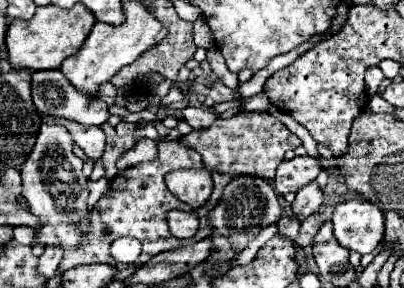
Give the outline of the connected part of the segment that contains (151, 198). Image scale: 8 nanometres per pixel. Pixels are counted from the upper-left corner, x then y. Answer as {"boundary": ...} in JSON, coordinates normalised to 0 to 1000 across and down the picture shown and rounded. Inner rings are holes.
{"boundary":[[[438,486],[394,493],[389,507],[394,507],[394,542],[381,559],[349,566],[334,580],[309,587],[295,597],[295,611],[275,618],[275,646],[270,646],[265,674],[225,729],[225,799],[220,799],[220,819],[200,833],[196,868],[156,882],[146,938],[171,938],[171,931],[196,924],[196,917],[245,917],[245,910],[280,917],[280,896],[270,882],[270,854],[275,854],[275,840],[285,826],[300,826],[300,819],[334,819],[354,847],[354,875],[349,875],[344,910],[364,910],[369,896],[379,896],[394,875],[438,868],[448,854],[483,847],[483,840],[493,840],[493,833],[502,833],[502,826],[512,826],[522,813],[527,792],[522,792],[522,778],[512,764],[512,736],[537,708],[537,694],[547,688],[547,667],[567,639],[572,611],[527,590],[527,639],[532,646],[527,646],[522,688],[498,722],[483,729],[488,750],[493,750],[493,799],[488,799],[488,813],[478,826],[458,826],[458,833],[433,826],[418,806],[418,785],[413,785],[413,736],[428,729],[428,722],[453,729],[453,736],[478,736],[478,722],[468,708],[438,694],[413,660],[403,611],[413,597],[428,597],[428,590],[443,590],[443,583],[502,583],[502,563],[498,563],[498,542],[483,521],[458,514]]]}

